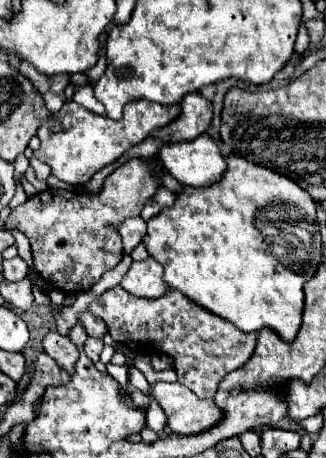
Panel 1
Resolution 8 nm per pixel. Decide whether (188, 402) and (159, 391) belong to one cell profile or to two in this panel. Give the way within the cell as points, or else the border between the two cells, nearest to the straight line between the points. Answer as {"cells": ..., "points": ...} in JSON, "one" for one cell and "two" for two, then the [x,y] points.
{"cells":"one","points":[[174,399]]}

